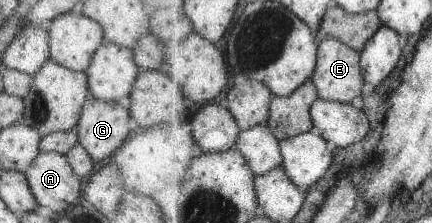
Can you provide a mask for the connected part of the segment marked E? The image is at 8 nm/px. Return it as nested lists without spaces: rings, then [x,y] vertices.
[[[333,38],[321,40],[318,44],[318,67],[312,80],[318,87],[319,98],[350,104],[355,97],[363,93],[366,82],[362,72],[360,51]]]

